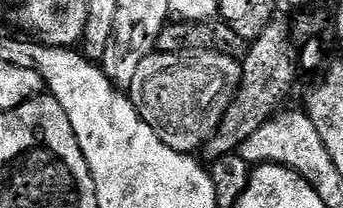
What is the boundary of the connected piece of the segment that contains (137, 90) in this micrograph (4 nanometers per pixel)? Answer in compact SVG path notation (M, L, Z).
M156 51L141 59L141 67L137 67L137 75L133 75L133 83L129 86L129 96L141 119L149 123L149 127L153 127L158 137L173 147L173 151L194 154L202 150L203 144L219 130L219 124L242 84L243 66L229 54L200 52L198 55L184 55Z

